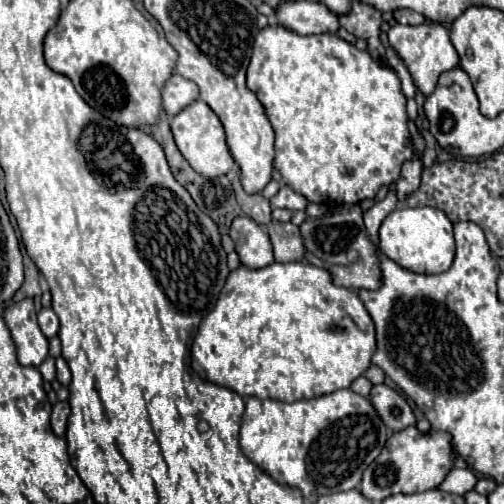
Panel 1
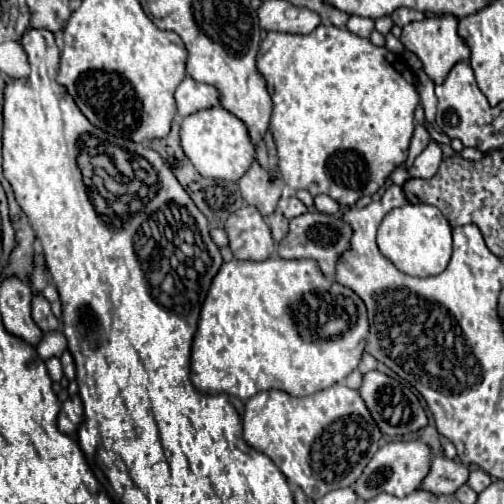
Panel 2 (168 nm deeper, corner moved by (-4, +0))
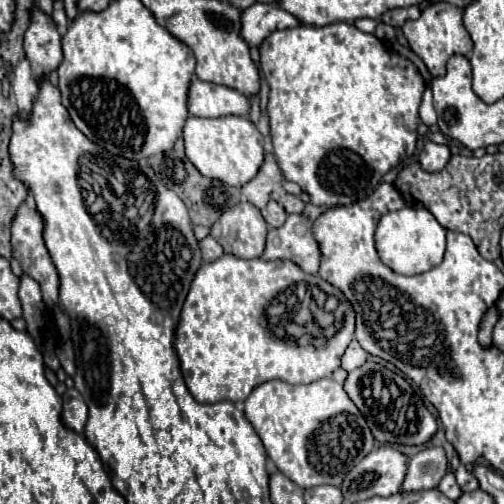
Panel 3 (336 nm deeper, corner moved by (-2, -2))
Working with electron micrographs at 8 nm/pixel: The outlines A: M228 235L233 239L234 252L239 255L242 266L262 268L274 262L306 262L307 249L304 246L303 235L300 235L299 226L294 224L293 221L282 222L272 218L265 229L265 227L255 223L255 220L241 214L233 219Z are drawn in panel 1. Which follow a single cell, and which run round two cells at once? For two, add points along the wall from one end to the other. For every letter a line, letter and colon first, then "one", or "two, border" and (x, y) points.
A: two, border (266, 228), (271, 245), (275, 261)

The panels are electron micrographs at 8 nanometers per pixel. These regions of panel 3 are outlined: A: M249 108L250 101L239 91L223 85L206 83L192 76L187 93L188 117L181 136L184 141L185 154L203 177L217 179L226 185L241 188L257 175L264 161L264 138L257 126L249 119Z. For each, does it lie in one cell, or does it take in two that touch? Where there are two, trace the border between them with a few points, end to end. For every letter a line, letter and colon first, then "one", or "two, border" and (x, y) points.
A: two, border (188, 116), (215, 117), (225, 114), (247, 116)

